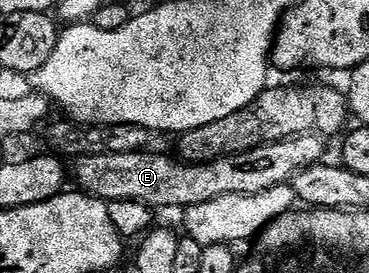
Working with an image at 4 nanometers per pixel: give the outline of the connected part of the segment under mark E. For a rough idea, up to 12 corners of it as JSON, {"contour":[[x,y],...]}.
{"contour":[[311,132],[201,164],[77,156],[75,187],[183,210],[262,194],[325,159]]}

